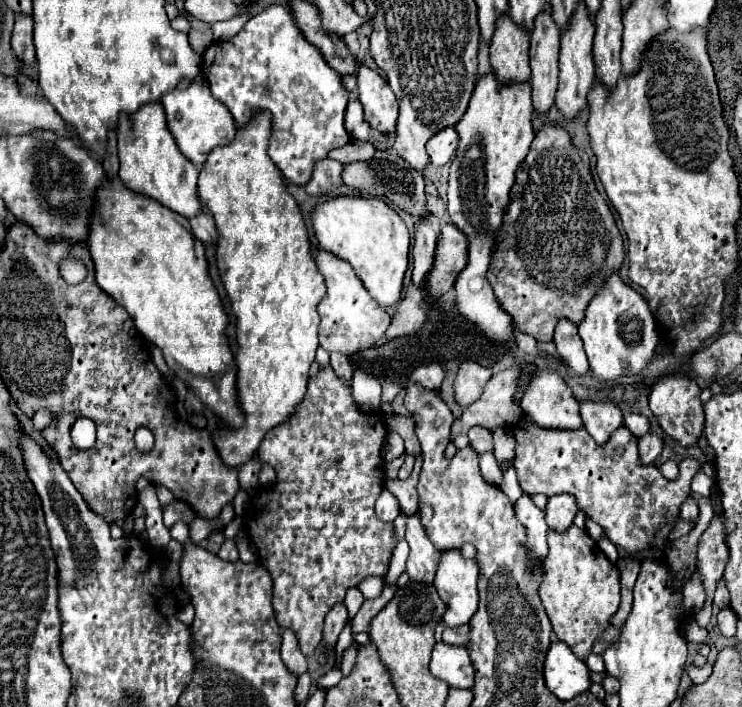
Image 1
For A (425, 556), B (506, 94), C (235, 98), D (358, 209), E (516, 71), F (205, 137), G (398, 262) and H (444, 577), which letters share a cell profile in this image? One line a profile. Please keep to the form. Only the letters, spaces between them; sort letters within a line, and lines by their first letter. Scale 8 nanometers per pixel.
A
B
C
D G
E
F
H

